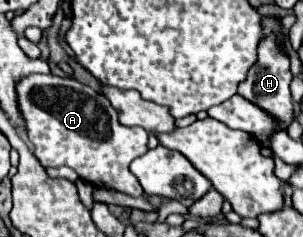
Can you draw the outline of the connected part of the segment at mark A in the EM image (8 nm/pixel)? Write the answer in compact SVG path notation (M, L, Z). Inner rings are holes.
M30 74L18 82L16 92L26 120L28 140L44 168L70 166L92 186L142 196L142 186L130 172L130 162L148 150L148 132L120 124L118 110L104 94L80 84L76 78L60 78L54 74Z

